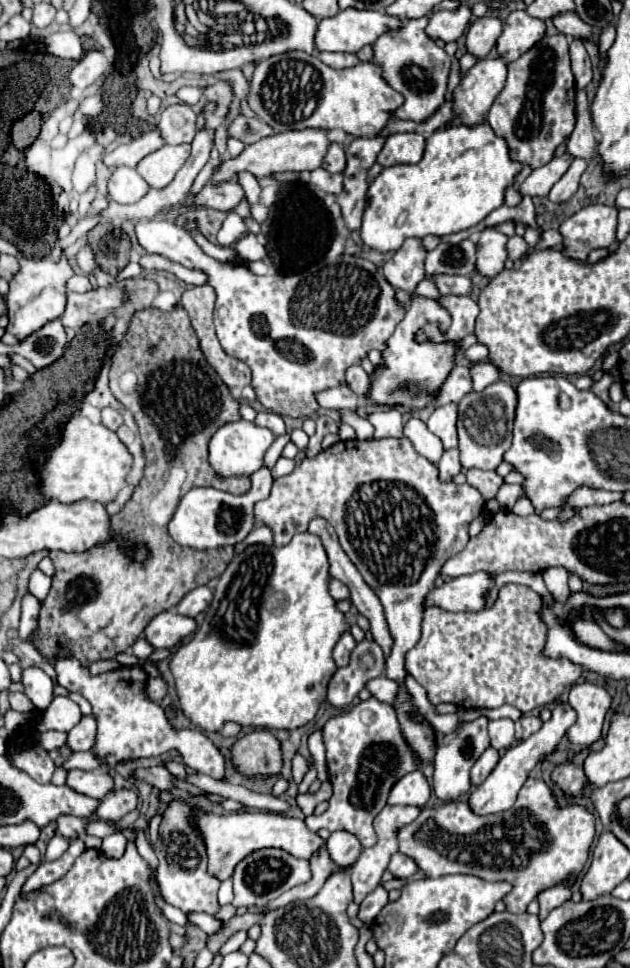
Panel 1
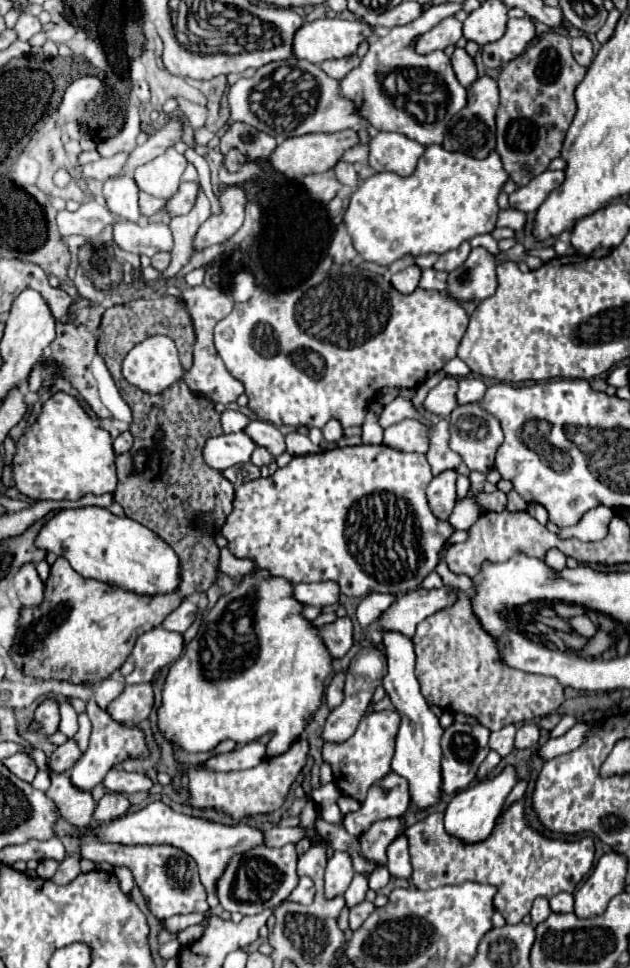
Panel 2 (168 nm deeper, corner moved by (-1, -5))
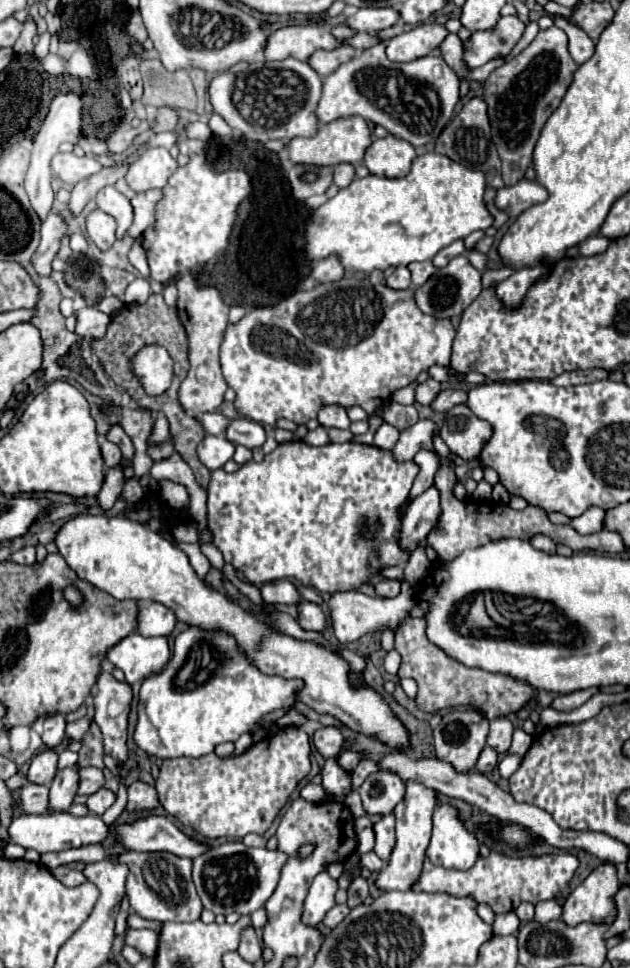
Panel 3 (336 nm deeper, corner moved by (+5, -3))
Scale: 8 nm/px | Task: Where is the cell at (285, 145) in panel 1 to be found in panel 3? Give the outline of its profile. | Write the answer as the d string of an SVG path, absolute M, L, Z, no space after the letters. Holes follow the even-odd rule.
M349 116L349 118L337 118L329 124L323 124L317 134L309 136L309 138L293 138L287 146L289 150L289 158L295 164L315 164L315 166L335 166L335 164L359 164L363 162L365 156L365 148L369 148L369 144L373 142L371 138L371 130L369 124L363 116Z

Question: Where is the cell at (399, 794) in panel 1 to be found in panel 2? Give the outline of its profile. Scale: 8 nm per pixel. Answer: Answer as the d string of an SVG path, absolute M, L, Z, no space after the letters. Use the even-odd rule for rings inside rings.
M391 772L377 786L369 790L361 810L347 814L343 826L351 836L359 836L377 820L403 816L409 806L411 806L411 794L407 780Z

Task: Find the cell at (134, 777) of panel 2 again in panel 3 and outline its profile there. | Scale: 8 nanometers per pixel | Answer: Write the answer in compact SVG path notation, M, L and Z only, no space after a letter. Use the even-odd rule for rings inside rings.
M87 766L87 768L81 768L79 770L79 786L77 786L77 794L93 794L97 792L99 788L105 786L105 778L103 778L103 772L99 768L93 768L93 766Z

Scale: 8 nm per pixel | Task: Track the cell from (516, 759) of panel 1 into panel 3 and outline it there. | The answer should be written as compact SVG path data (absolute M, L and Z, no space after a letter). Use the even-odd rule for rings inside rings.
M449 804L435 808L433 832L425 856L443 868L469 870L479 858L479 842Z

